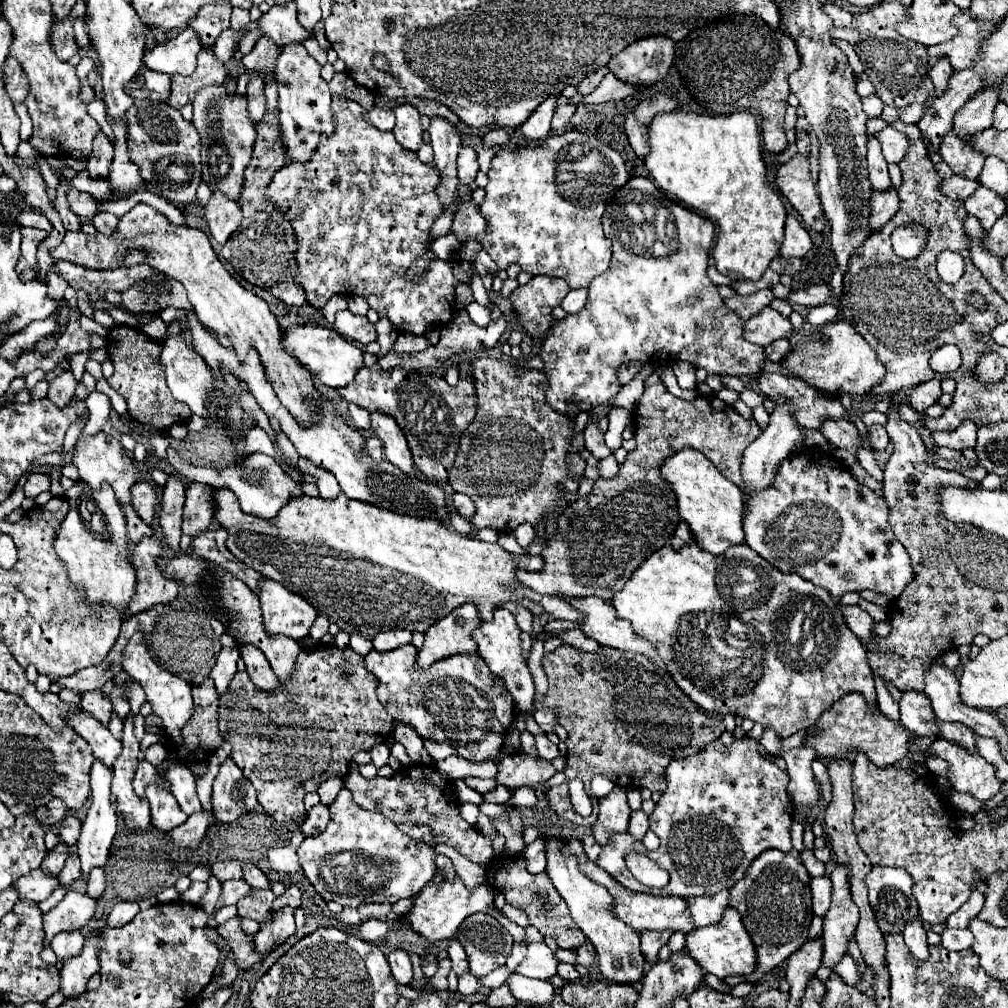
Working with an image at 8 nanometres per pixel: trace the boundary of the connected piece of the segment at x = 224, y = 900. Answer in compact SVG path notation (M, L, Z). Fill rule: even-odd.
M227 880L221 884L221 896L217 902L217 908L223 908L227 904L237 904L243 894L249 894L249 886L243 880Z

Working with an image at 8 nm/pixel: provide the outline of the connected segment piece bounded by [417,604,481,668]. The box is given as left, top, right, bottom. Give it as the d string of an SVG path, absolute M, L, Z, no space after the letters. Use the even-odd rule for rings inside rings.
M463 604L449 616L431 624L417 654L417 668L427 668L429 664L449 658L457 652L475 652L477 646L471 640L471 632L479 622L481 618L477 614L477 608L473 604Z

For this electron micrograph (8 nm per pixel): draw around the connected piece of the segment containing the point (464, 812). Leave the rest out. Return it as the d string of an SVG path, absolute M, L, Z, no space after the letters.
M461 802L459 806L459 812L461 812L461 818L467 820L471 826L477 824L477 814L479 814L479 808L477 804L469 804L469 802Z

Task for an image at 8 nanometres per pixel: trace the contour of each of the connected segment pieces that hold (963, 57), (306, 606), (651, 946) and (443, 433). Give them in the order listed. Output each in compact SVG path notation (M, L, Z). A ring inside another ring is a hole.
M959 10L953 18L953 26L957 26L959 34L951 38L949 42L943 42L939 46L929 46L929 56L945 56L949 58L951 66L955 70L965 70L981 58L981 42L997 30L997 24L991 24L989 20L977 20L969 10Z
M261 578L259 582L259 600L269 634L301 640L309 634L311 622L317 618L317 610L309 602L269 578Z
M647 930L647 932L641 934L641 952L645 954L645 960L647 960L649 966L659 960L657 954L659 954L661 946L667 944L667 940L669 940L671 934L673 934L673 932L669 932L669 930L663 930L663 932Z
M373 364L371 368L363 366L357 372L357 378L353 378L349 386L343 386L337 392L341 398L357 404L359 408L365 408L369 412L379 410L383 414L391 414L407 436L415 466L429 480L435 480L439 484L447 480L449 470L455 462L461 432L471 422L459 422L459 414L475 414L477 410L475 384L465 376L465 372L461 372L461 380L457 386L449 386L443 378L431 374L417 374L403 368L381 370L377 364ZM451 414L457 414L455 424L451 422Z

